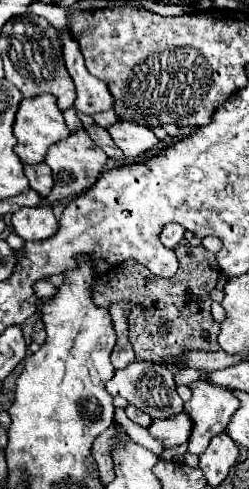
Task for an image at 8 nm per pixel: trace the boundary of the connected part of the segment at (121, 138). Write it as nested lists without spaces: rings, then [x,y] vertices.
[[[118,120],[112,126],[106,128],[116,146],[124,152],[128,158],[146,158],[146,152],[152,150],[160,140],[154,136],[154,132],[142,124],[134,124],[128,120]]]

